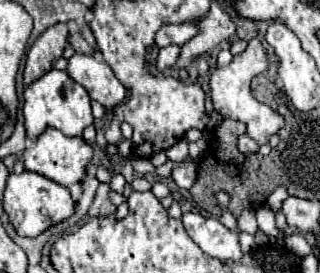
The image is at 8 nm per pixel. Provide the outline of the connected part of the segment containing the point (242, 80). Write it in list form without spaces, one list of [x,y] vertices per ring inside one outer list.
[[[258,38],[248,40],[248,46],[242,54],[234,56],[232,62],[226,68],[216,68],[210,74],[210,96],[214,102],[214,110],[218,110],[224,118],[232,118],[246,124],[246,134],[255,140],[260,146],[268,143],[270,136],[278,134],[280,128],[284,128],[284,116],[280,116],[276,110],[272,110],[268,104],[258,102],[250,92],[250,82],[258,74],[268,72],[268,56],[266,48]]]

